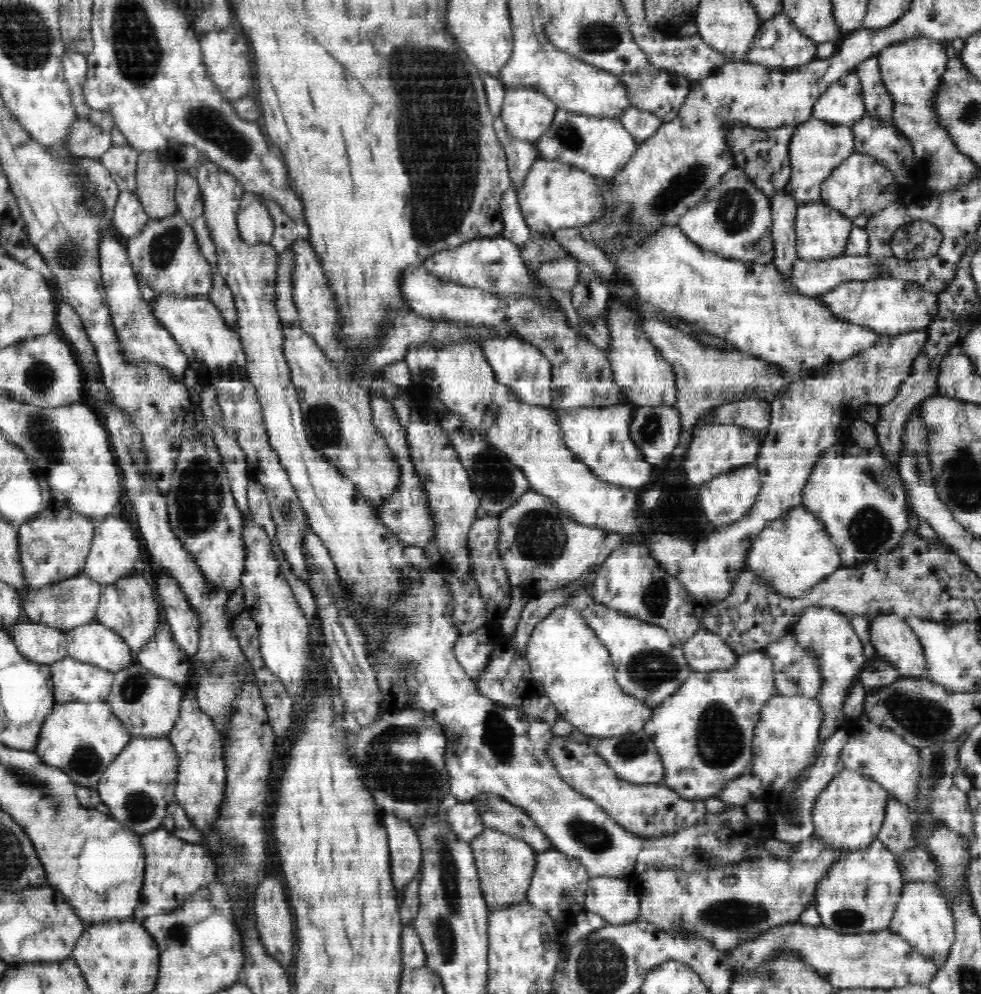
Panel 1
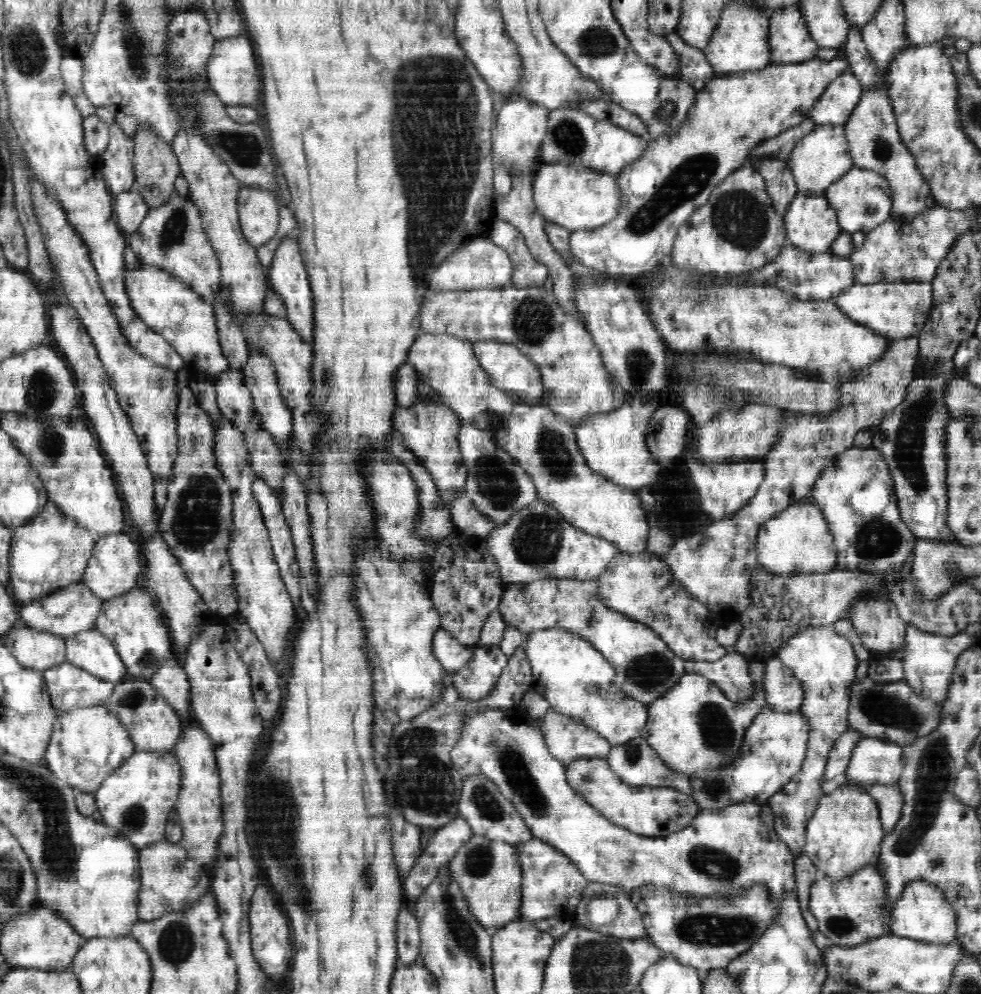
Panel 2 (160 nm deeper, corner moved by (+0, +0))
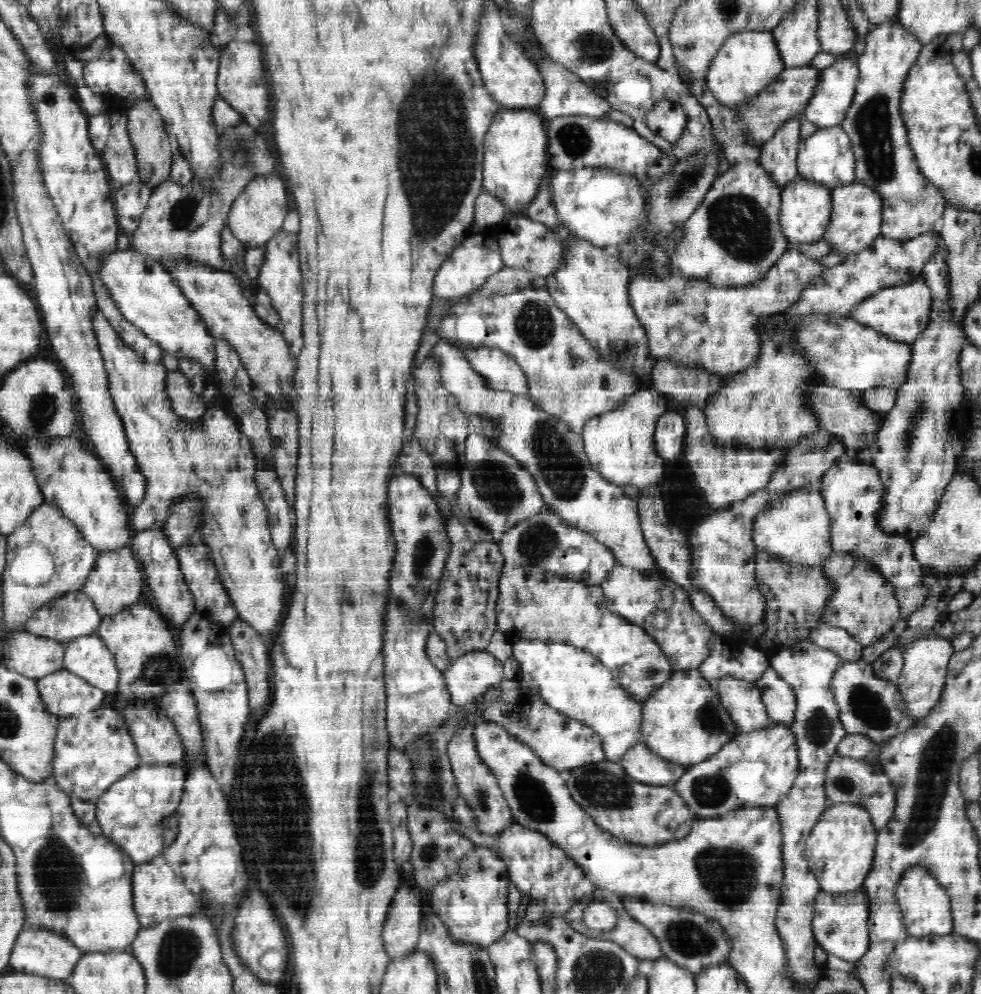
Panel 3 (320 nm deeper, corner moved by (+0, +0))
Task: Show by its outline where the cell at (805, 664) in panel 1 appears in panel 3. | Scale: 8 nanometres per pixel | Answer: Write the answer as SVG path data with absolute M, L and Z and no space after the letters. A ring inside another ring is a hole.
M768 666L756 686L762 692L762 702L772 722L792 724L795 718L797 699L792 686L785 682L775 668Z

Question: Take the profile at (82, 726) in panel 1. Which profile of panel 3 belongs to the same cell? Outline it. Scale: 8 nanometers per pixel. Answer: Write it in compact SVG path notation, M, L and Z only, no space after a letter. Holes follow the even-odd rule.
M100 708L59 718L53 746L52 779L66 795L94 802L108 791L110 784L128 774L142 762L122 714L111 708Z

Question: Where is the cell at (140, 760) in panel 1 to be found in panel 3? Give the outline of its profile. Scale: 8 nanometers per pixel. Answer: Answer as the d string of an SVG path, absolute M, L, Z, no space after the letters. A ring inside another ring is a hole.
M141 763L110 784L108 791L94 801L97 806L95 818L104 838L122 847L132 865L148 862L166 850L163 843L165 820L176 814L185 780L186 769L182 763Z

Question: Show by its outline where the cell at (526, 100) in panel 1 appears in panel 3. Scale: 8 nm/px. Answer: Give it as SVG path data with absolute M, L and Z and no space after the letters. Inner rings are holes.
M500 107L485 135L483 191L500 199L502 205L512 209L515 215L526 216L546 175L551 171L547 153L548 135L544 131L543 116L530 107Z

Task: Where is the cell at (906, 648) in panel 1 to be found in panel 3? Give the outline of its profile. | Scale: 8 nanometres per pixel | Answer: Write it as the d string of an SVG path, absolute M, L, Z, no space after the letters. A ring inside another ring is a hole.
M834 551L831 552L828 561L820 567L836 582L836 592L826 608L822 624L843 628L856 639L856 642L868 646L878 642L884 634L888 634L901 619L894 587L880 571L871 568L865 562L860 562L856 556L837 554Z

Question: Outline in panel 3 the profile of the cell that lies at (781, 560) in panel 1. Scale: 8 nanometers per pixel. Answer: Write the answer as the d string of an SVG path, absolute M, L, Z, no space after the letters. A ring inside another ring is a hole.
M821 481L794 490L784 500L772 502L772 506L756 516L752 535L758 552L779 558L785 564L822 566L833 551L831 545L831 518L824 497L821 496Z

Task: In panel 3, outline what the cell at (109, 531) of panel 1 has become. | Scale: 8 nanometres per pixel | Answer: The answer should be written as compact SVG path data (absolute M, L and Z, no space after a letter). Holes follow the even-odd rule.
M114 547L112 550L102 551L96 559L92 572L88 575L82 588L83 593L93 600L99 615L116 614L125 607L132 606L133 603L139 602L144 588L142 579L142 566L130 547Z

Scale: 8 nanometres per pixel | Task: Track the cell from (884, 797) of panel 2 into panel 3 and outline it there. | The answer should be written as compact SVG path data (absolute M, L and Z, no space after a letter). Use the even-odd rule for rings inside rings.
M832 755L826 772L827 799L829 804L856 803L862 804L869 811L871 821L876 830L880 830L891 820L895 813L896 792L886 773L878 770L878 766L864 759L856 760L850 757Z

